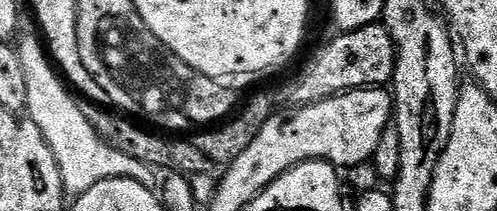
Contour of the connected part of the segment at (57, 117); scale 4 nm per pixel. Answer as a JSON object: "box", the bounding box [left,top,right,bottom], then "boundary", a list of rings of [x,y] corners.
{"box":[18,37,158,194],"boundary":[[[23,37],[19,38],[18,52],[22,63],[22,75],[26,75],[26,103],[28,104],[26,117],[36,124],[38,131],[42,131],[58,163],[65,194],[85,193],[90,191],[90,187],[115,177],[134,179],[142,183],[142,187],[155,190],[158,185],[157,170],[138,159],[130,159],[130,155],[105,143],[98,135],[98,131],[90,127],[90,119],[82,116],[80,101],[72,98],[73,90],[69,88],[65,78],[58,72],[57,66],[50,60],[45,46],[32,37]]]}

